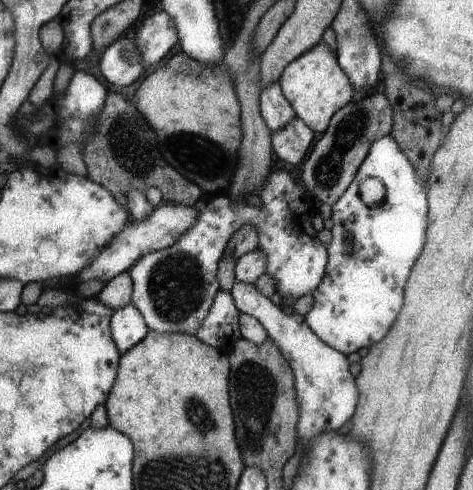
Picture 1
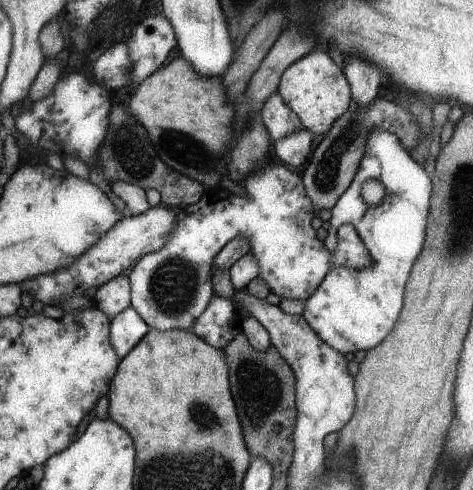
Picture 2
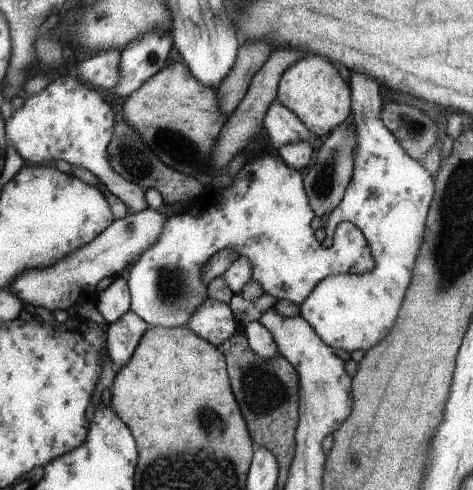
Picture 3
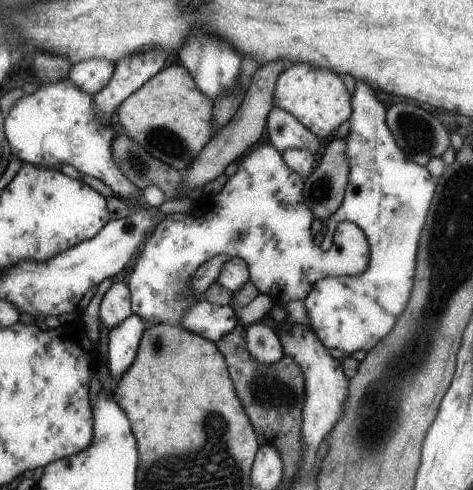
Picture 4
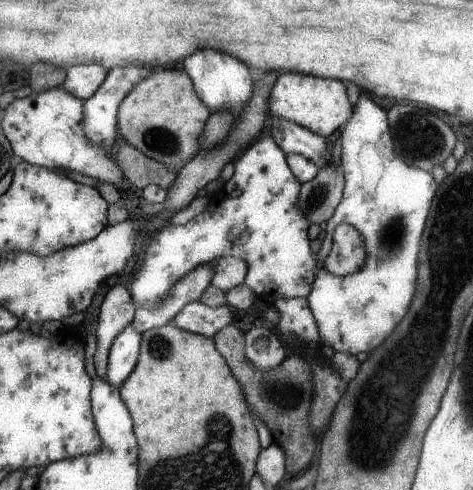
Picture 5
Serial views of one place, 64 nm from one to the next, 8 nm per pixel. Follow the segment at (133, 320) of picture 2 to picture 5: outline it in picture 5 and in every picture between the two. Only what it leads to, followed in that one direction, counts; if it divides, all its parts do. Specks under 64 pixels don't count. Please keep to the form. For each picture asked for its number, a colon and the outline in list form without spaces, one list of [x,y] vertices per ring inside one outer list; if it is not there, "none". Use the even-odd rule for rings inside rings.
3: [[[127,310],[123,316],[119,316],[119,320],[109,324],[107,338],[105,338],[105,350],[107,350],[115,370],[119,370],[129,360],[129,356],[137,348],[141,336],[149,328],[151,326],[131,310]]]
4: [[[135,314],[127,316],[127,320],[121,320],[115,328],[109,330],[109,334],[107,334],[107,368],[109,368],[109,374],[113,380],[119,382],[123,372],[135,360],[143,332],[145,332],[143,322]]]
5: [[[133,322],[125,324],[125,328],[115,336],[109,348],[107,356],[107,376],[105,380],[119,388],[123,380],[133,372],[133,366],[139,358],[139,346],[141,346],[141,334],[135,330]]]

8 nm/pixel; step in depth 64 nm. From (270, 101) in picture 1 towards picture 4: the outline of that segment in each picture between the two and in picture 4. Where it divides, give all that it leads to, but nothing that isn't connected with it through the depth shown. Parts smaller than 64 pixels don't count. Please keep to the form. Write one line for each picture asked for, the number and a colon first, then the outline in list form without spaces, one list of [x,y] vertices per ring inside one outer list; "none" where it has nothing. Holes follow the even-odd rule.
2: [[[277,90],[269,98],[265,98],[259,114],[261,114],[263,126],[267,128],[269,138],[273,142],[287,134],[293,134],[297,130],[305,130],[301,120],[297,118],[297,114],[283,102],[283,98]]]
3: [[[273,100],[267,108],[267,112],[263,116],[263,128],[275,150],[289,142],[299,142],[299,140],[313,142],[313,136],[299,122],[299,118],[291,110],[283,108],[277,100]]]
4: [[[271,108],[265,126],[267,126],[269,144],[279,152],[291,148],[307,150],[311,156],[319,152],[321,140],[315,134],[311,134],[307,128],[303,128],[293,116],[289,116],[279,108]]]

